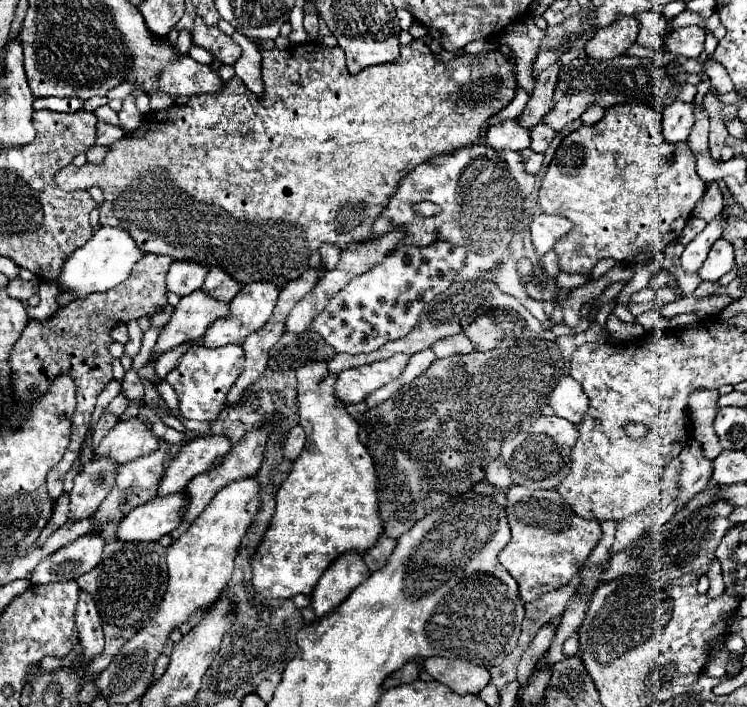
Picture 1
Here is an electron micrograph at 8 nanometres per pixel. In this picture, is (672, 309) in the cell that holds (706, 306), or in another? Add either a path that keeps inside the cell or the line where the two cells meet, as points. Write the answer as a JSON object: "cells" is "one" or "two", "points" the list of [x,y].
{"cells":"one","points":[[689,304]]}

